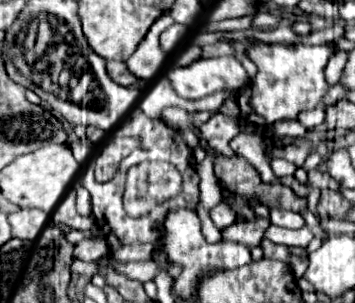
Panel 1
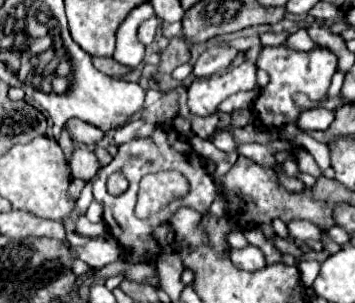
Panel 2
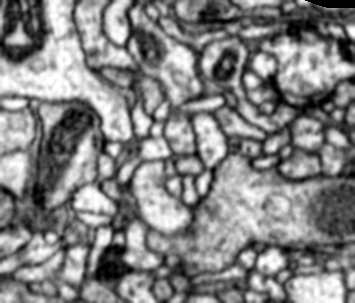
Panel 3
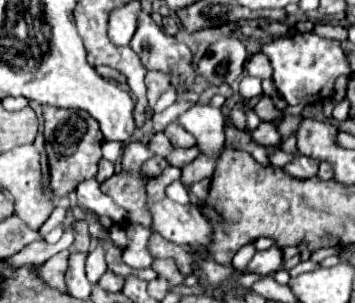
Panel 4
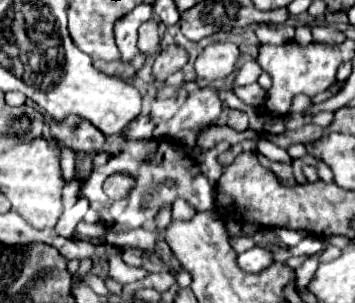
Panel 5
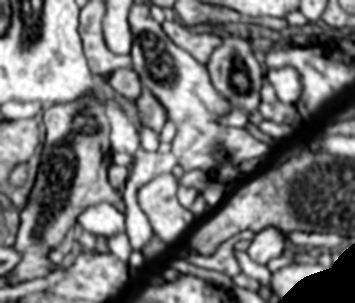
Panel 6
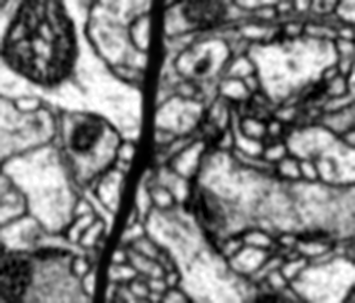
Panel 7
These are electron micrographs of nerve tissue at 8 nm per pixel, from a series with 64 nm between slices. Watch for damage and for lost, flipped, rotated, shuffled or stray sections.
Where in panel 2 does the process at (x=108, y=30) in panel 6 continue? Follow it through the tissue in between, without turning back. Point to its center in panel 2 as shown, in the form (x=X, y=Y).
(x=130, y=52)

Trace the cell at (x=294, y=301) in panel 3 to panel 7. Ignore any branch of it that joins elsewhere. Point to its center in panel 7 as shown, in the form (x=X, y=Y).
(x=326, y=287)

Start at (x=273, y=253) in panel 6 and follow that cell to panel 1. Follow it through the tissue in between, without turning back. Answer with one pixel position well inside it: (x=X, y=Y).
(x=184, y=243)

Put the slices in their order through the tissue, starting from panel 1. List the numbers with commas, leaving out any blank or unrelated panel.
1, 2, 5, 7, 4, 3, 6

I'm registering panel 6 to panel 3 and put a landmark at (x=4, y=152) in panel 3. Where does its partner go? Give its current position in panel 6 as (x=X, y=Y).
(x=10, y=160)

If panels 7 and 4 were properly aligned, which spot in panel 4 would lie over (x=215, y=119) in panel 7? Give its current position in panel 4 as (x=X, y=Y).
(x=235, y=122)

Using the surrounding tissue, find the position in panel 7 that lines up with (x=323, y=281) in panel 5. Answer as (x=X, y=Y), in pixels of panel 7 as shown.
(x=316, y=280)

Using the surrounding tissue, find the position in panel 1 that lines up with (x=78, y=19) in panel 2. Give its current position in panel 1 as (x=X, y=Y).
(x=95, y=28)

